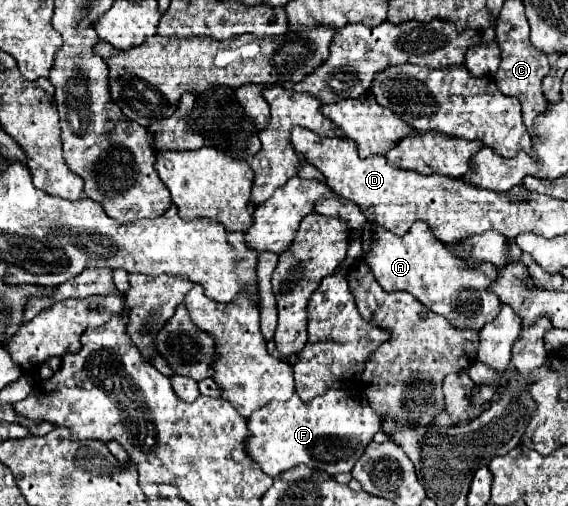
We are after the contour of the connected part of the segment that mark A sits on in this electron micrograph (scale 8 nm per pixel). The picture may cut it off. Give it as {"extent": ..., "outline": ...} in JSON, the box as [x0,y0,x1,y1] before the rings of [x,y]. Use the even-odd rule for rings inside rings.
{"extent":[361,220,499,330],"outline":[[[417,220],[403,238],[377,224],[365,222],[365,228],[361,228],[361,244],[363,260],[371,266],[385,292],[405,290],[413,294],[423,306],[431,308],[431,312],[445,316],[455,328],[481,330],[499,310],[499,298],[489,292],[497,268],[491,262],[483,262],[481,268],[473,270],[465,268],[461,258],[453,256],[433,234],[429,234],[429,226],[421,220]]]}

